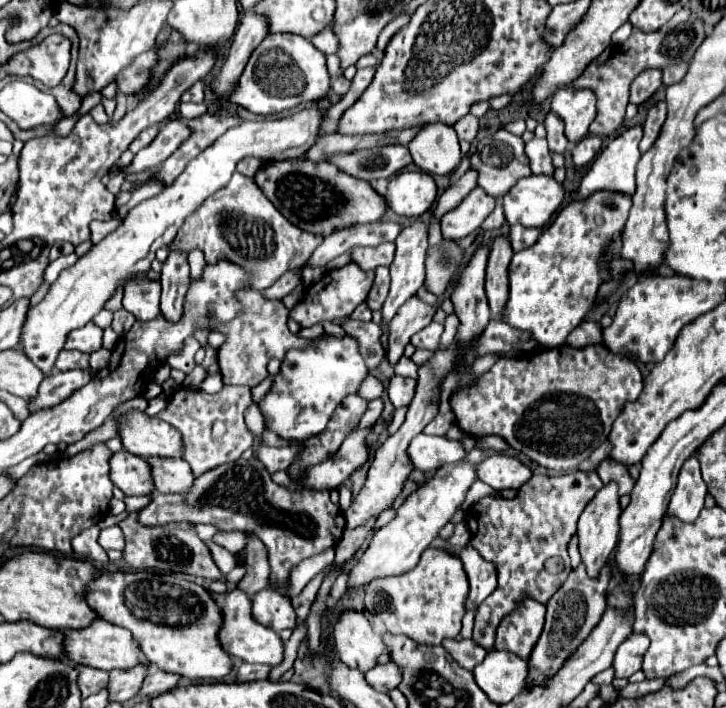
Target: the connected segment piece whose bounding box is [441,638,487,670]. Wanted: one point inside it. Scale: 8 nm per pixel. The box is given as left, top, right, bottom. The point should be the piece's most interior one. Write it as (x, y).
(466, 652)

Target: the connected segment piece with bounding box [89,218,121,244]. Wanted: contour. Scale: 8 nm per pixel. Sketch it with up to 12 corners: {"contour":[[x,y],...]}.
{"contour":[[111,218],[109,222],[93,222],[91,242],[101,242],[107,234],[111,234],[121,220]]}

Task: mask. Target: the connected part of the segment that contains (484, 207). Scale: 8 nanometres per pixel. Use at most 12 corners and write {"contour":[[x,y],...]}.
{"contour":[[475,188],[441,218],[445,240],[479,230],[495,200]]}

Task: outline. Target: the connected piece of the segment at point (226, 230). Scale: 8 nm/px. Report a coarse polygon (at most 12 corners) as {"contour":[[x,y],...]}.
{"contour":[[235,172],[173,246],[229,254],[265,290],[323,242]]}

